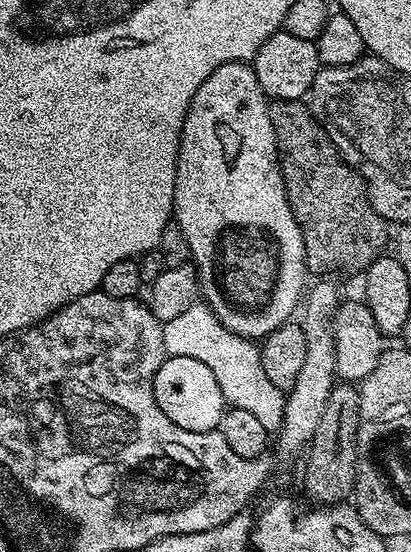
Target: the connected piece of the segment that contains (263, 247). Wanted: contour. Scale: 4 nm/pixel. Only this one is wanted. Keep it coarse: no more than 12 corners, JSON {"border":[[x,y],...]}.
{"border":[[248,63],[199,86],[172,219],[254,342],[298,311],[303,234]]}

